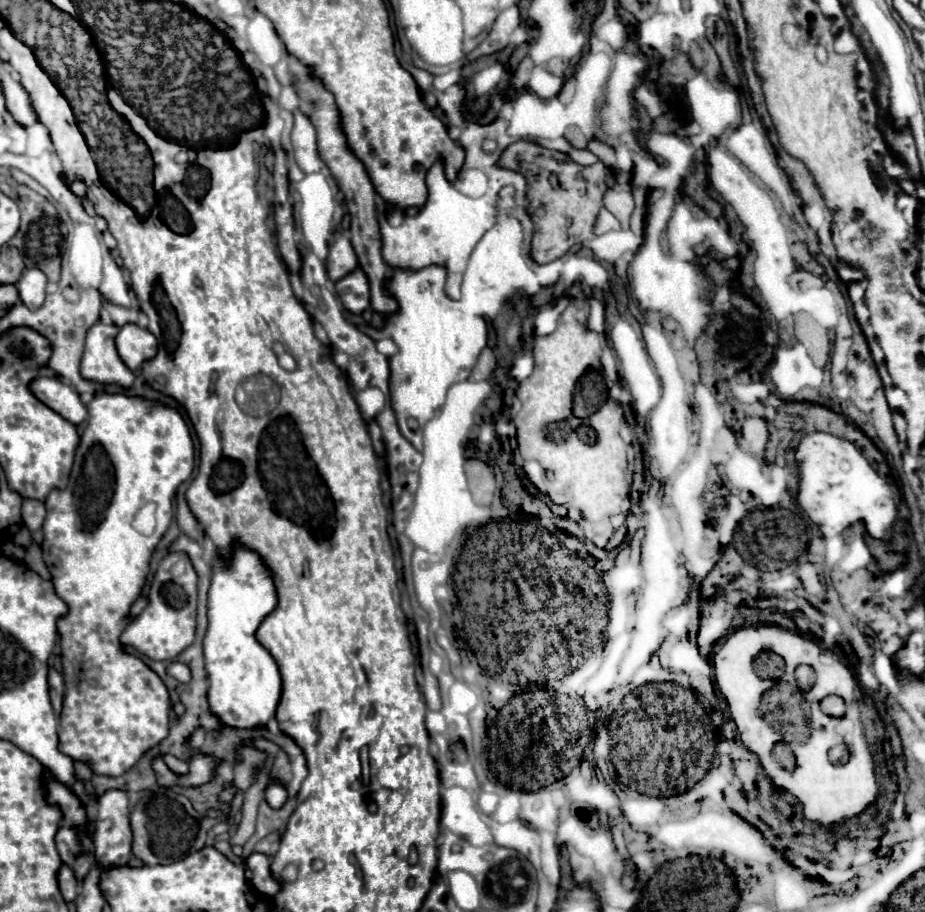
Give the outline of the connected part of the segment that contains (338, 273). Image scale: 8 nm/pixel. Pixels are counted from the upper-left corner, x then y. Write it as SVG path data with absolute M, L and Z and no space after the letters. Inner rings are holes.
M338 235L330 243L330 253L328 253L328 259L326 259L328 279L340 281L348 273L356 271L356 267L358 267L358 259L356 259L356 253L350 245L350 239L344 237L344 235Z

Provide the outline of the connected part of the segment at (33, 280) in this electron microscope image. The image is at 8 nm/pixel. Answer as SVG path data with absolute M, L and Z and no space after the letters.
M26 269L16 283L16 289L28 309L40 309L46 299L46 275L40 269Z

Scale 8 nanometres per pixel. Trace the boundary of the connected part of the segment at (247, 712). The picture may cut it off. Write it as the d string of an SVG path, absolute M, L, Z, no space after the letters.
M238 547L228 565L218 559L212 571L212 585L208 591L208 631L204 637L204 661L210 681L208 707L222 727L232 727L232 729L264 727L276 713L282 693L282 679L278 673L278 665L272 659L272 655L254 637L258 625L274 607L276 607L274 581L258 553Z

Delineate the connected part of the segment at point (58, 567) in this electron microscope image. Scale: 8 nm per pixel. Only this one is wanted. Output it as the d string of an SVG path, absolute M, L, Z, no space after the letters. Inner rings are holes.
M96 395L90 405L88 405L88 427L80 437L80 445L76 449L76 461L70 473L70 483L66 489L58 491L54 489L48 499L46 499L46 521L42 525L44 531L44 541L42 541L42 559L46 563L46 569L52 575L52 585L56 595L68 605L68 613L62 615L58 619L58 633L60 633L60 647L62 647L62 675L64 675L64 685L66 685L66 693L64 693L64 703L62 703L62 713L60 713L60 743L58 749L72 757L74 761L82 761L86 763L96 775L106 775L106 777L120 777L124 773L128 773L148 751L152 751L156 745L160 745L160 741L164 741L168 737L168 713L170 713L170 693L168 687L164 685L164 681L136 655L130 655L124 651L124 645L120 643L120 633L132 623L130 619L130 609L136 603L136 599L142 595L142 587L146 583L146 575L150 571L150 559L152 553L160 541L160 537L164 535L164 531L170 525L172 519L172 497L178 489L180 483L184 483L194 469L194 445L190 439L190 431L182 419L182 415L176 409L168 409L164 405L152 403L152 401L144 401L138 397L126 397L126 395ZM146 503L156 503L156 529L152 535L142 535L132 527L134 515L138 513L138 509Z

